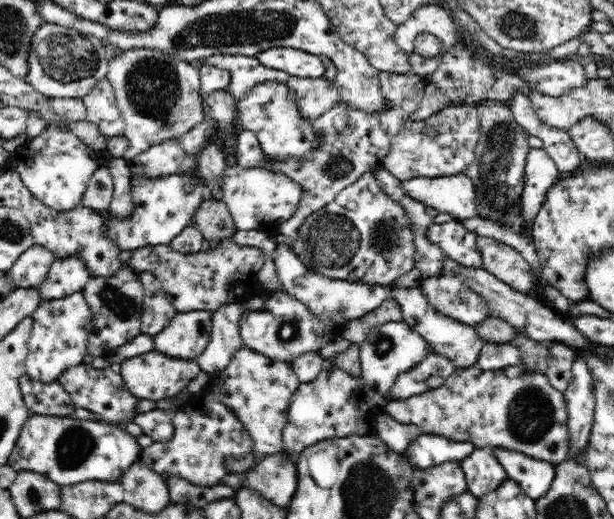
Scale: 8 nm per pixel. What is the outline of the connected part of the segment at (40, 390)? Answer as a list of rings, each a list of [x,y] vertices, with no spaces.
[[[25,373],[20,378],[20,390],[30,415],[71,417],[76,410],[70,395],[58,382],[44,384]]]

